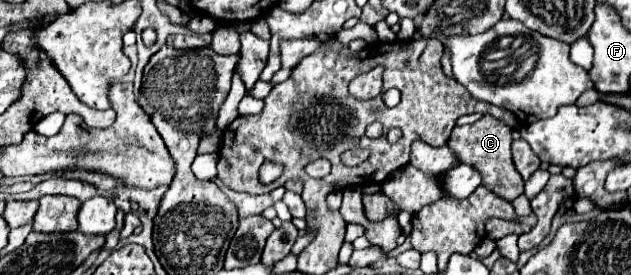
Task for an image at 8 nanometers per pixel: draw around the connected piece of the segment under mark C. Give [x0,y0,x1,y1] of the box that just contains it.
[447,116,523,200]

